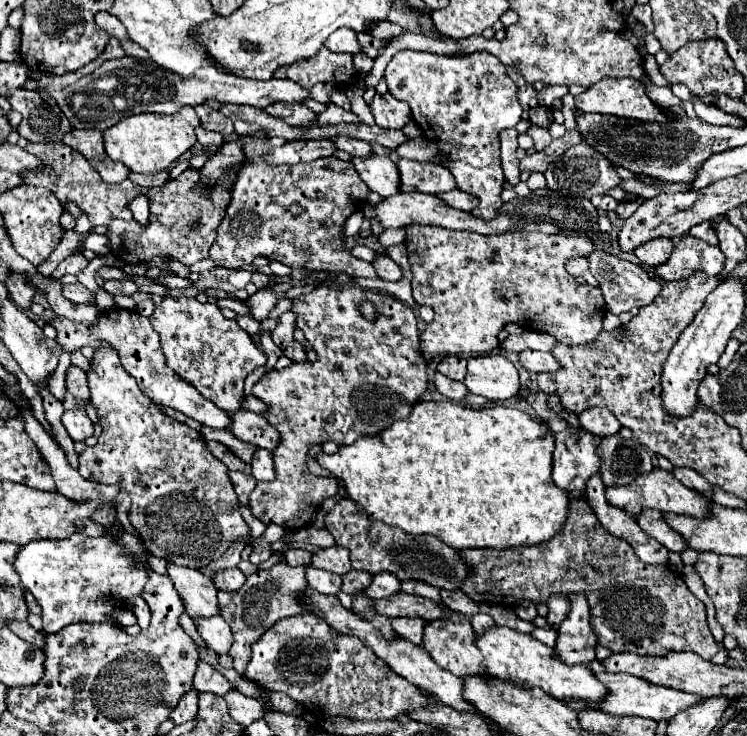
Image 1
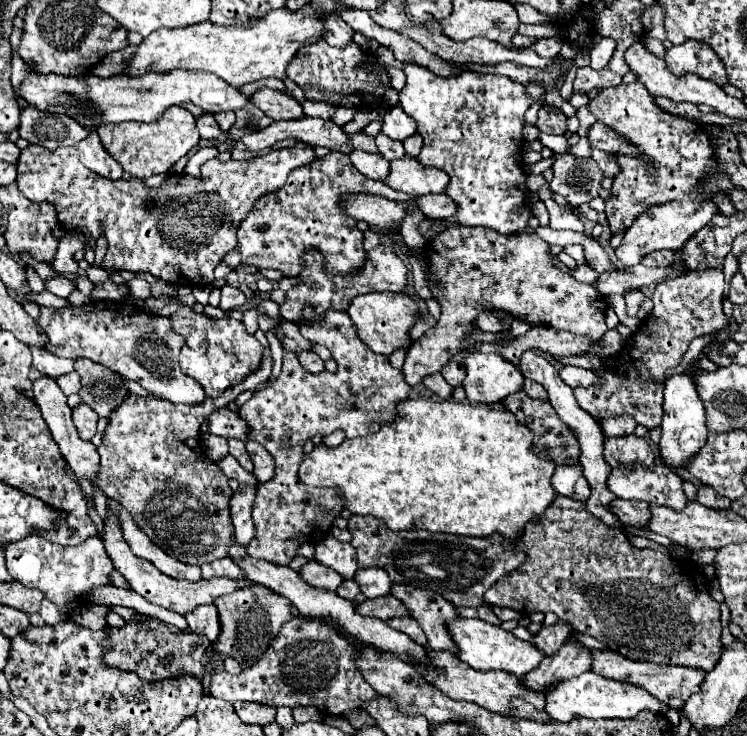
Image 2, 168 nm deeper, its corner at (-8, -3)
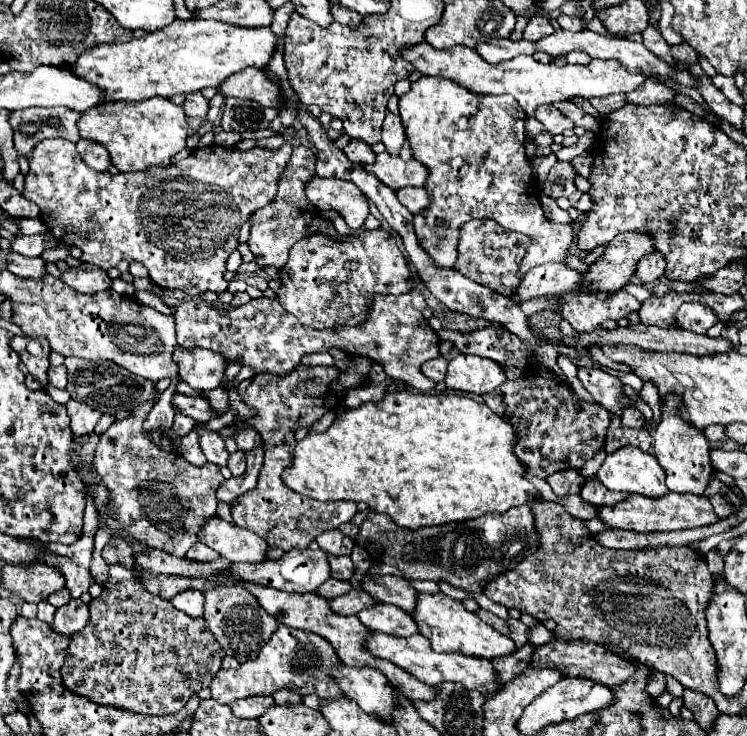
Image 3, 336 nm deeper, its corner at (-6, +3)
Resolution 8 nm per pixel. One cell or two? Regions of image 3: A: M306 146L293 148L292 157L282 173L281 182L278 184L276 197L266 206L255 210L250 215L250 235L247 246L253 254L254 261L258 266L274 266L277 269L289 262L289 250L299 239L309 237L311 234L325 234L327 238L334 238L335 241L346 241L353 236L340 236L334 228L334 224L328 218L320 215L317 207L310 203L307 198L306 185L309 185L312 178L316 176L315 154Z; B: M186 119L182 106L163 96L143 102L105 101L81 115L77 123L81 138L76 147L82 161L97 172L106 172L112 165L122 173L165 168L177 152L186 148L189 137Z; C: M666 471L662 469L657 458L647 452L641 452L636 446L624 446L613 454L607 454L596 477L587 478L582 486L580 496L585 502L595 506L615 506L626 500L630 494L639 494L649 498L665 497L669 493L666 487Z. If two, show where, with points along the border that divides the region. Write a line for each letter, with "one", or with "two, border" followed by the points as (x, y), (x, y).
A: one
B: two, border (81, 138), (85, 137), (97, 141), (106, 150), (112, 164)
C: two, border (596, 477), (610, 489), (629, 494)

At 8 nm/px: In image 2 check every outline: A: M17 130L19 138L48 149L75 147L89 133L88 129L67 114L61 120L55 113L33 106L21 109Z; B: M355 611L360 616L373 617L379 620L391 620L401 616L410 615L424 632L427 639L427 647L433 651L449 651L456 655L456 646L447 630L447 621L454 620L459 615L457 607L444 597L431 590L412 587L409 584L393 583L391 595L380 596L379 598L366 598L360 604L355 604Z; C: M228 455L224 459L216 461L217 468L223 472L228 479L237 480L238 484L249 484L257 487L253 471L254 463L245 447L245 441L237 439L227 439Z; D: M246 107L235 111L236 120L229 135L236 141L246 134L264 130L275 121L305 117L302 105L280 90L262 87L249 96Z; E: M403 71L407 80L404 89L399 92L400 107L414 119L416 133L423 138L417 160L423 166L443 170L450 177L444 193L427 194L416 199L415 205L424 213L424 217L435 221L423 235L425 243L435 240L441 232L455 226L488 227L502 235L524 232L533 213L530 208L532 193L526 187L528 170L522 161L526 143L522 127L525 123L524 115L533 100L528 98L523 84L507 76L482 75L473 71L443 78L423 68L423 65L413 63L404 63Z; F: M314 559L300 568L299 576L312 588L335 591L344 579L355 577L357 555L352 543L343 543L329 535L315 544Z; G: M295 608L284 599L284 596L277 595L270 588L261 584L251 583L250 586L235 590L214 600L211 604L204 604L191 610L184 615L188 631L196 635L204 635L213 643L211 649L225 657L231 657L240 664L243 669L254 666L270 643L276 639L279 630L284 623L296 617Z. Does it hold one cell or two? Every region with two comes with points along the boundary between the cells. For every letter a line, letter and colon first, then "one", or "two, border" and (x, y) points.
A: one
B: two, border (390, 595), (394, 595), (397, 598), (407, 609), (408, 614)
C: two, border (229, 452), (239, 464), (250, 473)
D: two, border (250, 102), (263, 112), (275, 120)
E: two, border (443, 193), (455, 204), (457, 207), (456, 211), (454, 214), (438, 218), (435, 221)
F: two, border (314, 559), (337, 571), (345, 578)
G: two, border (213, 602), (218, 614), (219, 623), (219, 633), (215, 643)

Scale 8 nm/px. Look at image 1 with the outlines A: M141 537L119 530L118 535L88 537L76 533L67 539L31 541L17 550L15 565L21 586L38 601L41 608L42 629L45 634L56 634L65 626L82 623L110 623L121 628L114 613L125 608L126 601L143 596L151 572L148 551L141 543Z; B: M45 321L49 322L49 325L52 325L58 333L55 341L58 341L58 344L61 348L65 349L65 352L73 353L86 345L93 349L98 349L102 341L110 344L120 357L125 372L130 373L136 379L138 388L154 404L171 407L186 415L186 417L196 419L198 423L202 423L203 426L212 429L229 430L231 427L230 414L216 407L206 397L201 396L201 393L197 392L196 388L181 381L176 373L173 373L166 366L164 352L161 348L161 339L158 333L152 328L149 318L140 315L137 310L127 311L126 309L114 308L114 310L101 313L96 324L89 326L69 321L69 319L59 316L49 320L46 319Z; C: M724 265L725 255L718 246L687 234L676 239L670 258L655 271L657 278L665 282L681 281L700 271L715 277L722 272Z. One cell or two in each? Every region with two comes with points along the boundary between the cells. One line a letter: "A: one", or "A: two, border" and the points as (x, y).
A: one
B: one
C: one

